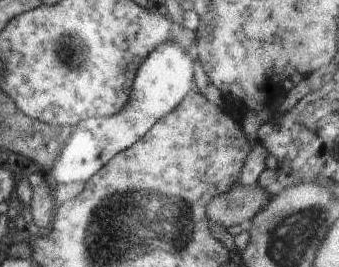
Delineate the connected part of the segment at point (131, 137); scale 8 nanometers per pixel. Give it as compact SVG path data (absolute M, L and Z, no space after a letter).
M168 42L156 47L140 64L133 81L130 103L124 107L124 111L108 119L84 119L72 127L62 153L52 167L52 177L64 185L88 181L117 153L140 141L156 122L166 117L185 99L188 92L195 89L193 66L196 62L180 44Z

